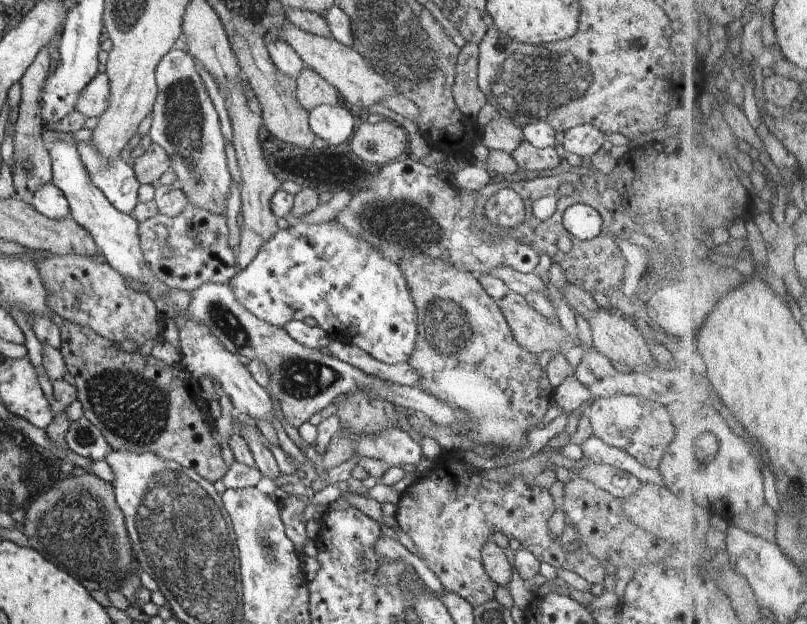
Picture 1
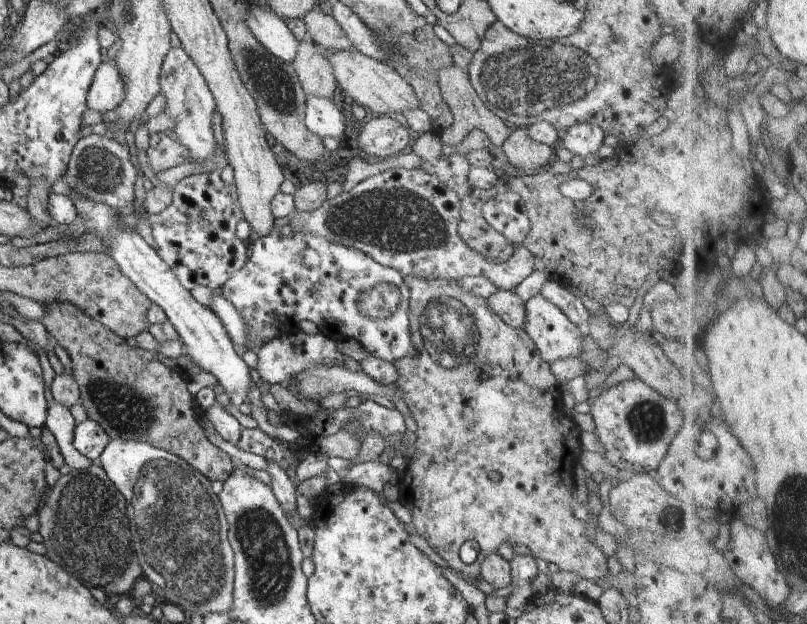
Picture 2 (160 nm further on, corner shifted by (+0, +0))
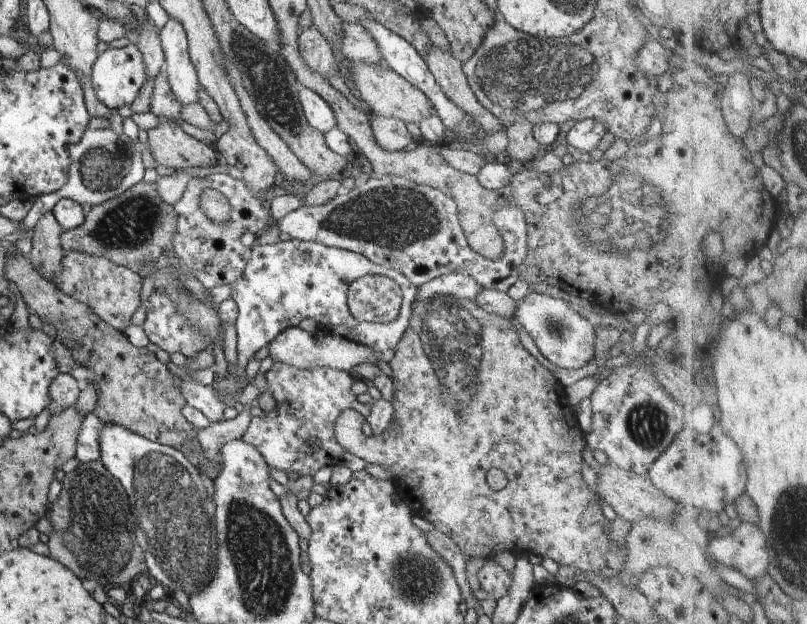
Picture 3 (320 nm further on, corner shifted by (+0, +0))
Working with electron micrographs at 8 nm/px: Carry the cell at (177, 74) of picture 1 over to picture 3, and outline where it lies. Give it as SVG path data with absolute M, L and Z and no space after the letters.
M169 17L165 26L159 30L159 39L165 56L164 70L174 94L179 98L182 105L200 102L198 99L198 87L200 84L196 69L189 57L189 44L184 27L180 22Z

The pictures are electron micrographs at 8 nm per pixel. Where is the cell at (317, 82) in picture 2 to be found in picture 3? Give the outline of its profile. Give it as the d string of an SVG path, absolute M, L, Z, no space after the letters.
M314 25L302 30L297 38L297 44L301 57L313 71L320 73L325 78L338 72L329 42Z

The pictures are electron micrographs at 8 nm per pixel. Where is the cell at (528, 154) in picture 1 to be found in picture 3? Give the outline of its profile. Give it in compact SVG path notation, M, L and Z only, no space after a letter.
M524 119L505 127L509 138L507 146L509 156L526 165L544 150L543 146L534 138L533 125L529 120Z

